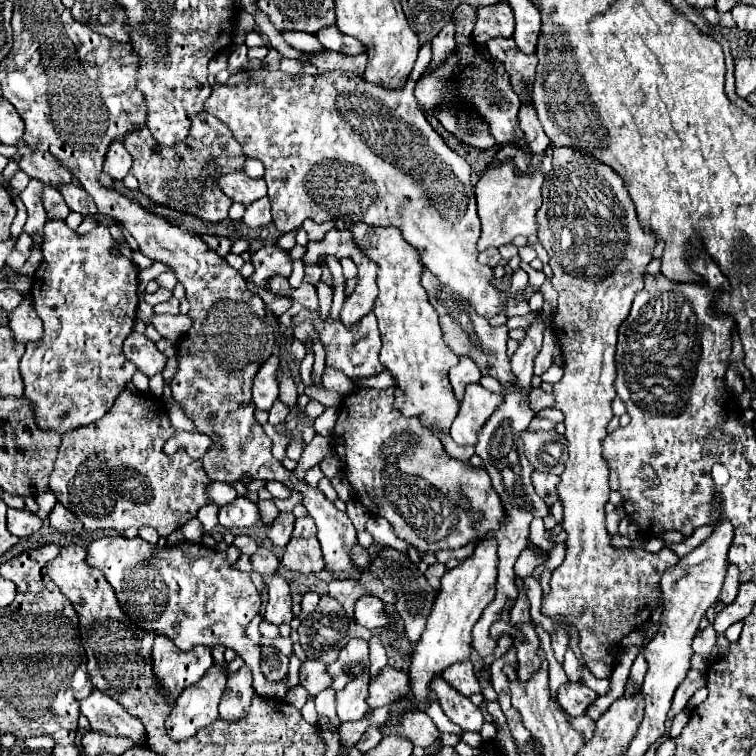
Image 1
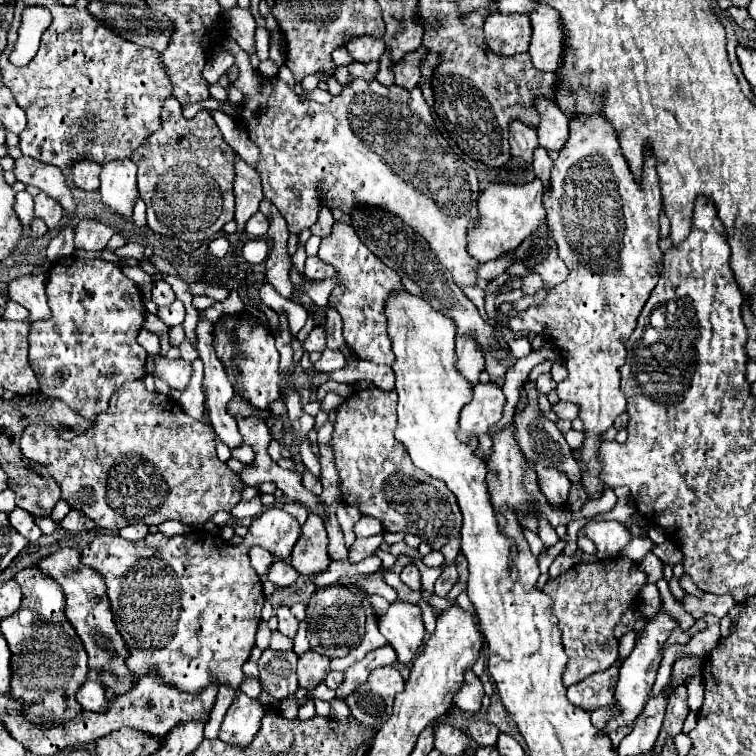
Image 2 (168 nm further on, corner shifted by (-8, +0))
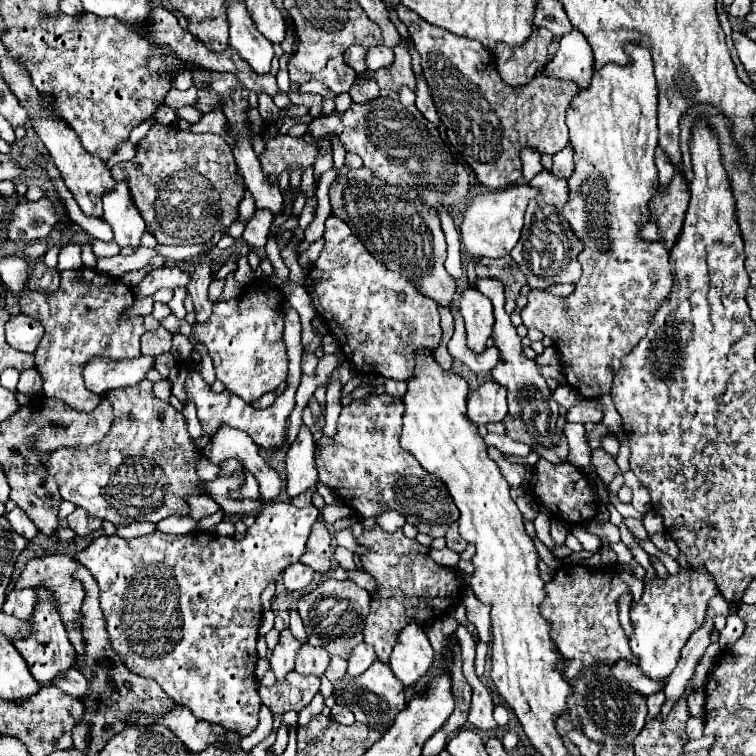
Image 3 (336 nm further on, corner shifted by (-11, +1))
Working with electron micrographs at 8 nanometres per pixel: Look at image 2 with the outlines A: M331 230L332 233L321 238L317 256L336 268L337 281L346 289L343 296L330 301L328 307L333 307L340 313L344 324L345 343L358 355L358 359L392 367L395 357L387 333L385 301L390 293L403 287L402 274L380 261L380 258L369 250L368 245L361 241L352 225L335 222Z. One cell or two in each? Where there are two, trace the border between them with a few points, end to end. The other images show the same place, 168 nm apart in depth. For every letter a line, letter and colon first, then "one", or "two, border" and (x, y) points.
A: one

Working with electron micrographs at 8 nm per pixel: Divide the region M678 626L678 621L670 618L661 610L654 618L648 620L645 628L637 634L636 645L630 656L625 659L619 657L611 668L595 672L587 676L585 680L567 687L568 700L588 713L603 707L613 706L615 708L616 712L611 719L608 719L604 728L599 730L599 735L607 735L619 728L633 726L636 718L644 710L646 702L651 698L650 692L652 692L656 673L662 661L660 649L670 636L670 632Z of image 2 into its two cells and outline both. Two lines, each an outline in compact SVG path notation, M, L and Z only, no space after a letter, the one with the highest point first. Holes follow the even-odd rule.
M661 610L654 618L647 621L645 628L637 634L636 645L632 649L630 656L623 659L623 663L619 666L619 678L617 678L616 690L614 693L613 707L616 712L604 728L599 730L599 735L607 735L611 731L619 728L633 726L634 721L638 718L646 706L646 702L651 698L652 686L656 680L656 673L659 669L662 657L660 649L670 636L670 632L678 627L678 621L670 618Z
M623 659L618 661L602 672L595 672L587 676L585 680L567 687L567 698L574 704L588 711L594 712L599 708L613 706L614 693L617 678L619 678L619 666Z

